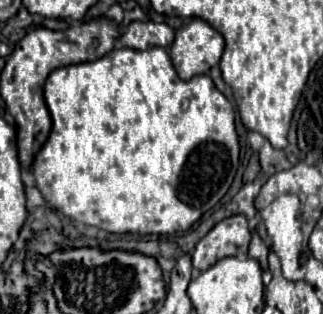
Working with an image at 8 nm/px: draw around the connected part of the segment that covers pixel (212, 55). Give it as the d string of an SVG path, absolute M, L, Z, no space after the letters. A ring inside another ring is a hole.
M190 20L176 32L170 48L174 68L182 80L208 74L224 54L224 38L204 20Z

